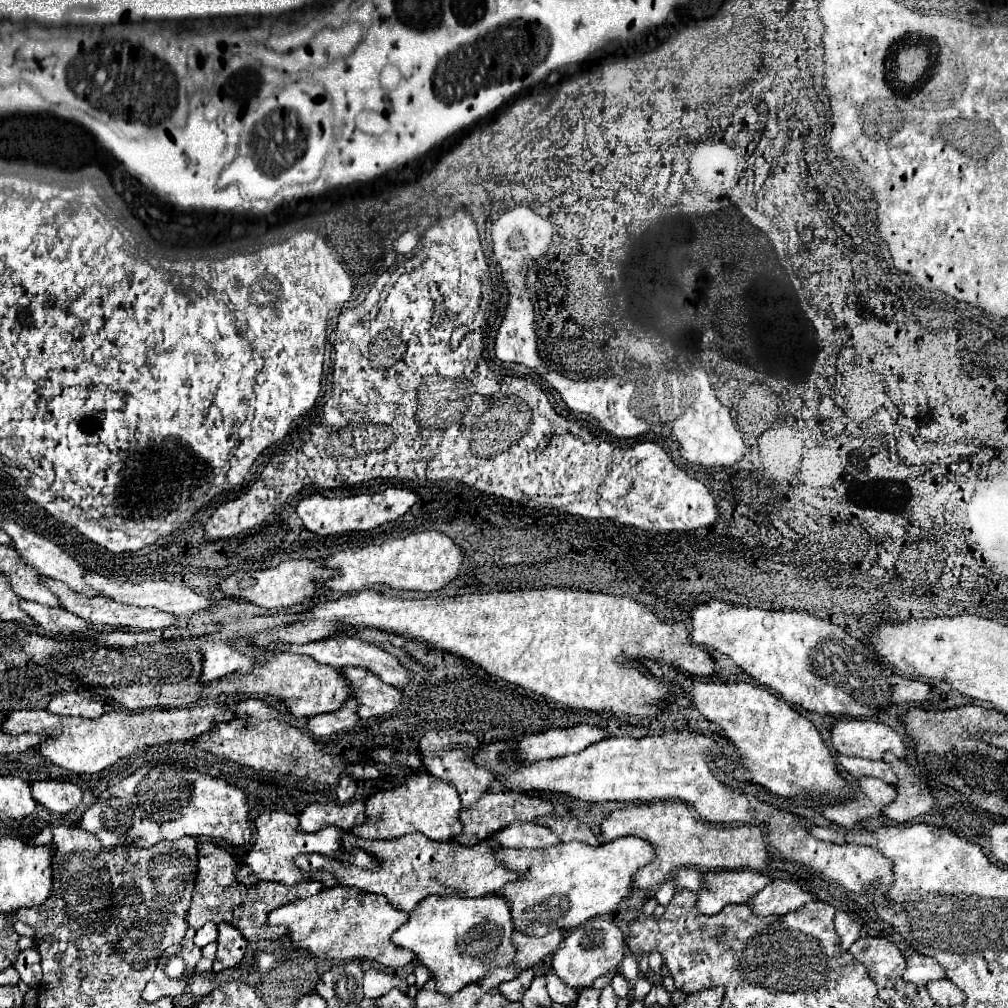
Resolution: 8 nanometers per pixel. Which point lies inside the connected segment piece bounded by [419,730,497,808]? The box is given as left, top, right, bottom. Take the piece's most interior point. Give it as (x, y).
(443, 758)

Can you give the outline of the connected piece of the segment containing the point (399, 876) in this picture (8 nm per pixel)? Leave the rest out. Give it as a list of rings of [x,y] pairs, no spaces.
[[[351,832],[345,836],[345,846],[361,846],[371,854],[377,854],[385,866],[381,870],[361,870],[353,864],[337,862],[335,858],[325,858],[321,854],[297,856],[297,864],[305,870],[329,870],[337,876],[337,880],[345,886],[355,886],[359,890],[371,894],[383,894],[395,908],[413,912],[417,904],[431,894],[437,896],[461,896],[461,898],[477,898],[487,896],[503,888],[507,882],[515,882],[525,878],[527,872],[511,870],[501,860],[497,860],[493,848],[487,842],[477,846],[461,846],[459,842],[433,842],[425,834],[415,832],[395,840],[359,840]]]

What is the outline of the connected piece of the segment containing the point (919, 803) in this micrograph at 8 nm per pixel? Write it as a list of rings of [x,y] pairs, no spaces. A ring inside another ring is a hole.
[[[885,754],[883,758],[887,764],[893,766],[899,782],[897,782],[897,798],[891,806],[885,806],[883,814],[899,824],[911,822],[917,816],[923,816],[933,810],[935,798],[929,792],[929,786],[925,780],[921,780],[913,768],[905,762],[899,760],[895,754]]]

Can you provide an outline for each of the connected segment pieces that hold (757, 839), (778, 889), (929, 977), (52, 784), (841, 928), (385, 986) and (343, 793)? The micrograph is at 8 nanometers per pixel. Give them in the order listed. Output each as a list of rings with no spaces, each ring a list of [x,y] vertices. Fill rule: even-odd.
[[[657,802],[643,806],[629,806],[613,812],[601,822],[605,842],[621,836],[637,836],[651,842],[657,850],[657,858],[647,868],[635,874],[635,886],[649,890],[665,882],[679,868],[699,870],[753,870],[765,872],[769,866],[769,852],[759,826],[721,826],[709,824],[693,816],[691,808],[683,802]]]
[[[773,880],[769,886],[759,890],[747,902],[747,906],[757,916],[769,916],[769,914],[787,914],[791,910],[801,908],[803,904],[807,904],[811,900],[815,900],[815,898],[809,892],[801,890],[797,884]]]
[[[913,954],[907,958],[907,968],[903,972],[905,982],[925,986],[927,982],[943,980],[943,978],[945,978],[945,968],[939,962],[935,962],[935,958],[923,954]]]
[[[39,780],[31,784],[33,798],[45,808],[67,814],[81,804],[81,788],[65,780]]]
[[[839,910],[839,912],[835,914],[835,930],[837,930],[837,934],[839,934],[841,948],[843,948],[843,950],[849,950],[849,948],[855,944],[855,940],[859,938],[861,926],[859,926],[855,920],[851,920],[845,912]]]
[[[369,968],[365,972],[365,978],[363,978],[365,998],[379,998],[379,996],[387,994],[391,988],[407,992],[407,984],[399,976],[391,976],[391,974],[385,974],[385,972],[375,970],[375,968]]]
[[[350,776],[342,777],[336,788],[337,798],[341,802],[349,802],[353,798],[353,794],[355,794],[355,788],[357,788],[357,784]]]

